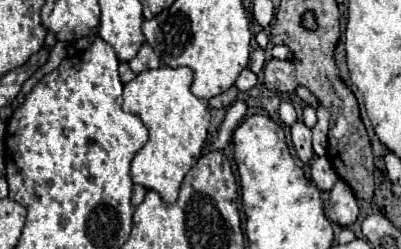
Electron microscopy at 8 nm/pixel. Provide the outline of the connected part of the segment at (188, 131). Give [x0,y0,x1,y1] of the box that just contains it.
[123,66,209,202]

